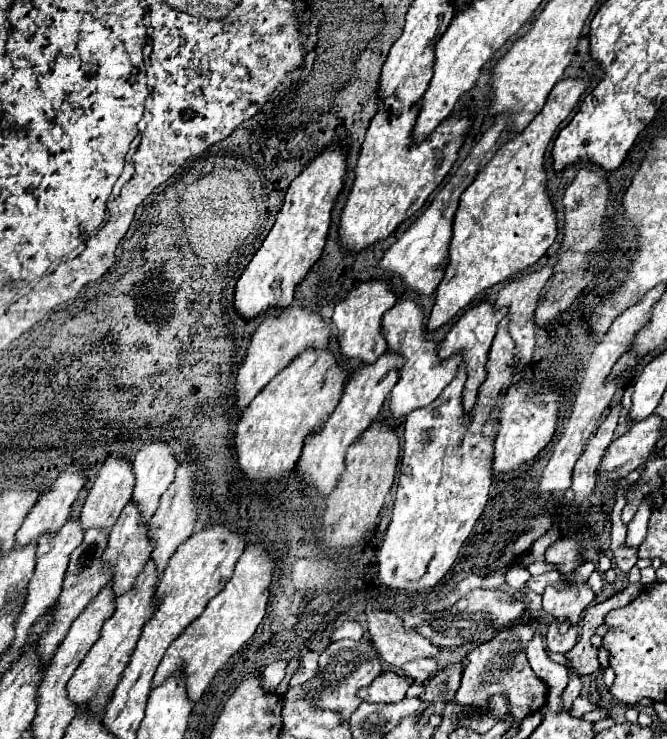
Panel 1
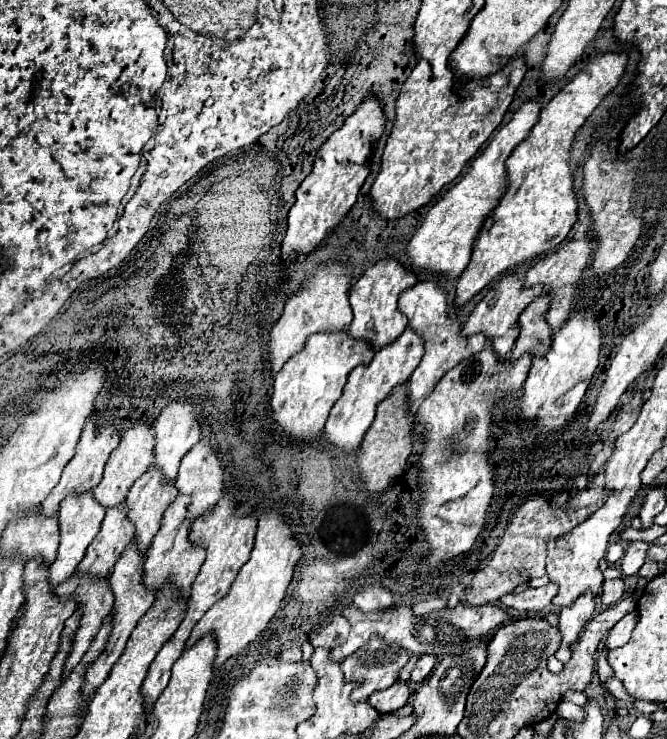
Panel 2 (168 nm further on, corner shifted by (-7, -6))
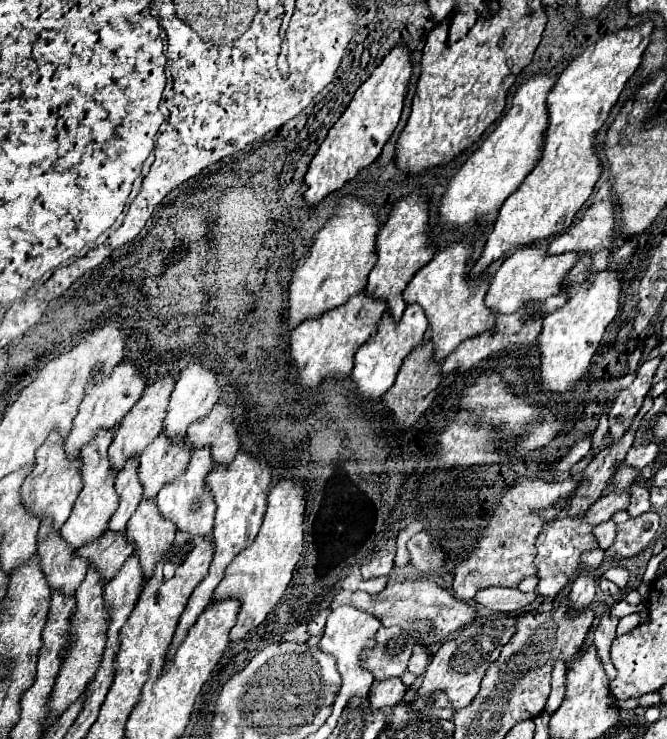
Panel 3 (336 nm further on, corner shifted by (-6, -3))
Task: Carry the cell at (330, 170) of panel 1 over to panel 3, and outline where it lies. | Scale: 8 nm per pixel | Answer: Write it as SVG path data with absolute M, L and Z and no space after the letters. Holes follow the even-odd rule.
M394 47L384 57L384 61L374 69L374 73L358 87L350 105L334 123L334 127L328 131L328 137L322 141L318 153L308 165L304 177L308 189L304 193L304 201L310 207L322 203L330 193L342 189L348 181L358 177L362 169L366 169L376 161L384 143L388 141L388 137L398 125L404 107L404 95L406 95L410 71L412 71L410 51L406 47Z

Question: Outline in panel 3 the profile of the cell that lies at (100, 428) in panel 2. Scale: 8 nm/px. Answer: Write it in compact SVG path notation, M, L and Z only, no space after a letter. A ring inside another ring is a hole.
M120 363L120 365L114 367L114 373L112 373L110 379L104 379L104 381L100 381L96 385L88 385L86 387L86 397L84 397L80 409L78 409L76 419L74 419L74 429L72 429L70 437L64 443L64 451L66 451L68 459L74 461L80 455L82 447L88 445L98 431L116 429L120 425L122 417L140 399L142 391L144 391L144 377L134 367L134 363Z

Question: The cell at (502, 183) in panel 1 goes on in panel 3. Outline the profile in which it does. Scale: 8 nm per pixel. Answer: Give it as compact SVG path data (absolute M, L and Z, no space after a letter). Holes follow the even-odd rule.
M650 21L634 29L614 31L590 45L562 71L548 93L548 129L540 159L522 185L504 201L494 229L486 239L484 251L470 271L472 279L480 277L504 253L560 235L572 225L578 209L590 197L600 175L600 161L592 149L594 133L602 127L626 81L638 69L640 57L650 43L650 33Z

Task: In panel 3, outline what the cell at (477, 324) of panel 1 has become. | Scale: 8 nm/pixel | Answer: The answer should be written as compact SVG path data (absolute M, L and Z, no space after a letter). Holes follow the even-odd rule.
M524 247L510 255L502 267L496 271L490 289L486 293L486 307L494 313L514 313L518 309L526 309L530 315L546 315L548 311L556 311L566 303L566 293L560 289L564 275L574 267L576 253L564 255L546 255L546 247Z

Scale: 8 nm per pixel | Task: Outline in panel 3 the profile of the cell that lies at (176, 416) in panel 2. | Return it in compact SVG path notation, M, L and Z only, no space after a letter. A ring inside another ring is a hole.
M192 363L190 367L186 367L186 369L180 373L180 377L178 377L178 381L176 381L176 385L174 385L174 391L172 391L172 395L170 395L168 413L166 413L166 419L164 419L164 433L166 433L166 437L168 437L170 441L182 441L182 439L186 437L188 427L190 427L194 421L206 417L206 415L212 411L212 407L214 407L216 401L218 401L218 395L220 395L220 391L218 391L216 375L214 375L210 369L206 369L206 367L200 365L200 363Z

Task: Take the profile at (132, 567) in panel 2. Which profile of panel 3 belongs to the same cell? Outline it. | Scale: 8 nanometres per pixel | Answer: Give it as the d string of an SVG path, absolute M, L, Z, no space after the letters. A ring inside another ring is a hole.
M140 501L138 511L128 521L124 537L134 545L134 555L138 557L144 573L144 585L154 575L164 551L174 543L174 535L174 525L158 517L158 507L154 501Z

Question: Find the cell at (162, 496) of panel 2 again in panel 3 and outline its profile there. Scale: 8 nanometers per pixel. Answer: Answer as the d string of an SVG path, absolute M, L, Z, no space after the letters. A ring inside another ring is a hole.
M160 433L158 439L150 447L146 447L140 455L138 479L144 489L144 499L156 499L158 491L184 475L190 461L190 451L186 449L186 441L182 445L170 445L166 441L166 433Z

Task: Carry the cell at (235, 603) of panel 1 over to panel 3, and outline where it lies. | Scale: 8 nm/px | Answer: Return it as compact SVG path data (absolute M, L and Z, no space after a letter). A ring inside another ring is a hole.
M280 481L276 483L268 493L268 509L264 513L264 521L260 527L260 533L256 541L244 549L226 569L224 579L216 587L216 593L212 601L224 601L234 599L240 603L236 625L230 631L230 641L240 641L246 637L248 631L258 627L266 615L276 607L280 597L284 595L284 589L290 583L290 575L302 555L304 545L304 491L300 485L292 481ZM258 589L266 589L272 593L258 593Z

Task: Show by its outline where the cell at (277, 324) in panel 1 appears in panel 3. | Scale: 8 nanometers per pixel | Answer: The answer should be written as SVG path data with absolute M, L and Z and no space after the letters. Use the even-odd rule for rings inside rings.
M346 197L338 203L334 215L316 235L310 257L298 267L288 291L288 327L296 329L302 321L324 315L330 309L344 305L350 297L366 289L368 273L374 267L374 243L378 233L376 209L368 203Z

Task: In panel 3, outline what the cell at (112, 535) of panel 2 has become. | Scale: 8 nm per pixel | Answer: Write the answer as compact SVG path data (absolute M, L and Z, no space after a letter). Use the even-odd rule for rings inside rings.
M138 459L126 461L124 469L116 475L116 493L118 493L118 509L108 521L108 531L124 533L128 519L140 505L142 487L138 485Z

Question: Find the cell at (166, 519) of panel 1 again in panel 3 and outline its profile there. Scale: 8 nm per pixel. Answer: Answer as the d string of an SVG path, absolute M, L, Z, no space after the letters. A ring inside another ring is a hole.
M216 403L210 415L190 425L186 441L190 451L210 447L214 465L232 463L240 449L240 441L230 417L230 409L224 403Z

